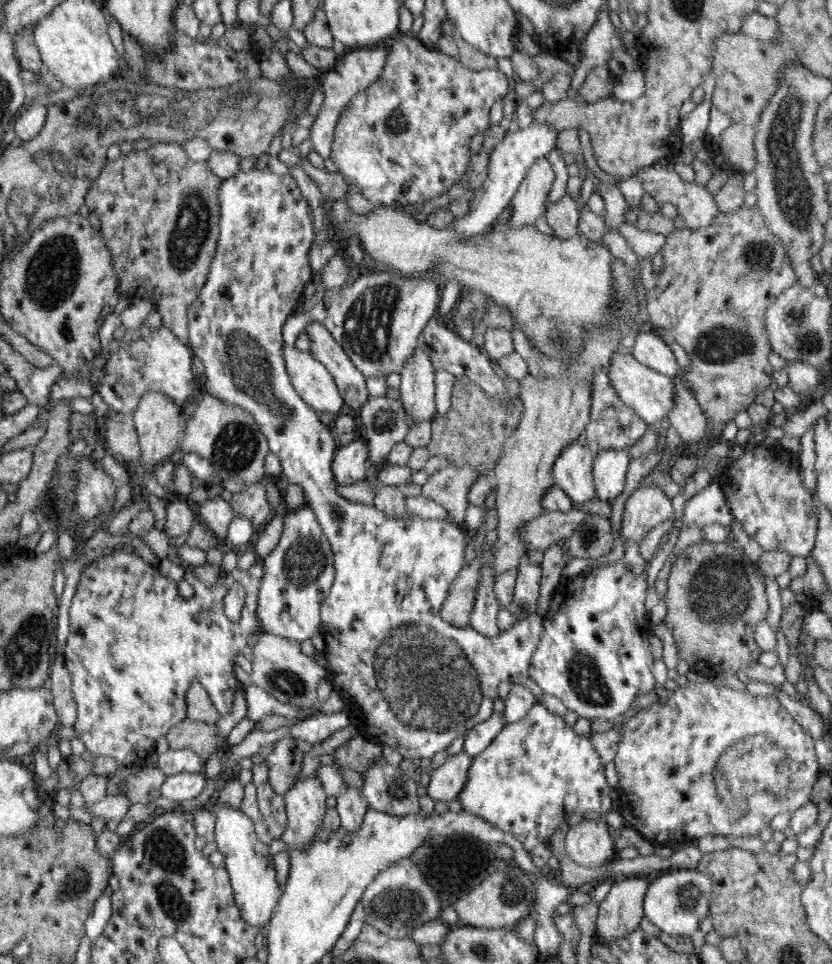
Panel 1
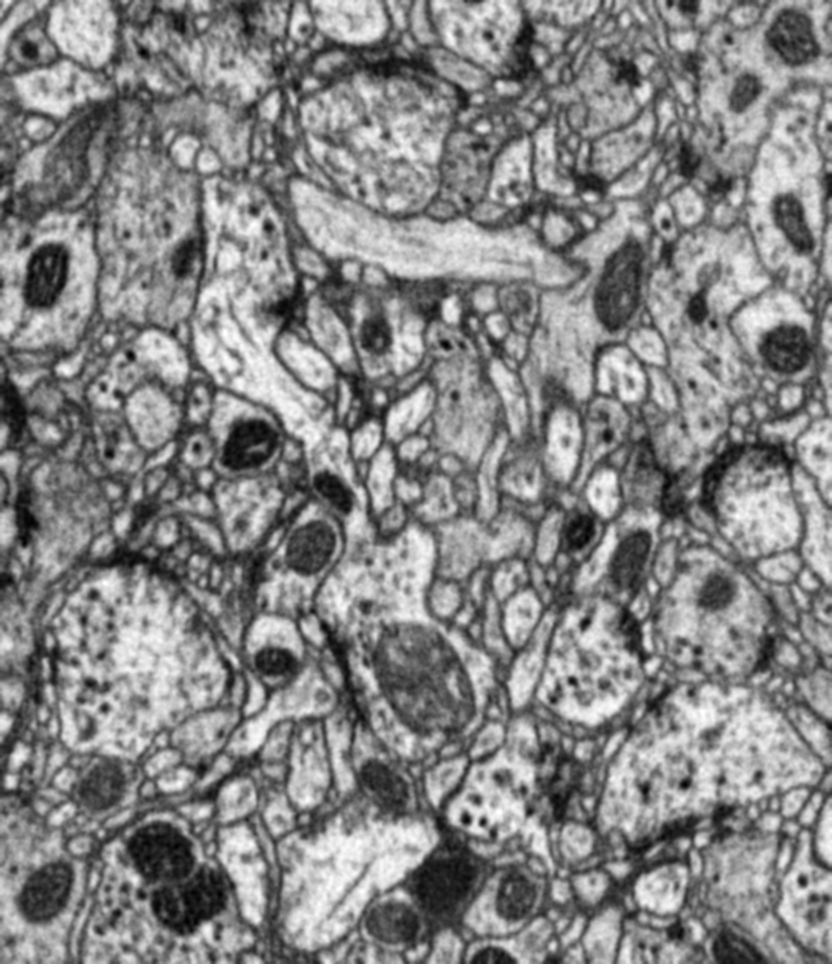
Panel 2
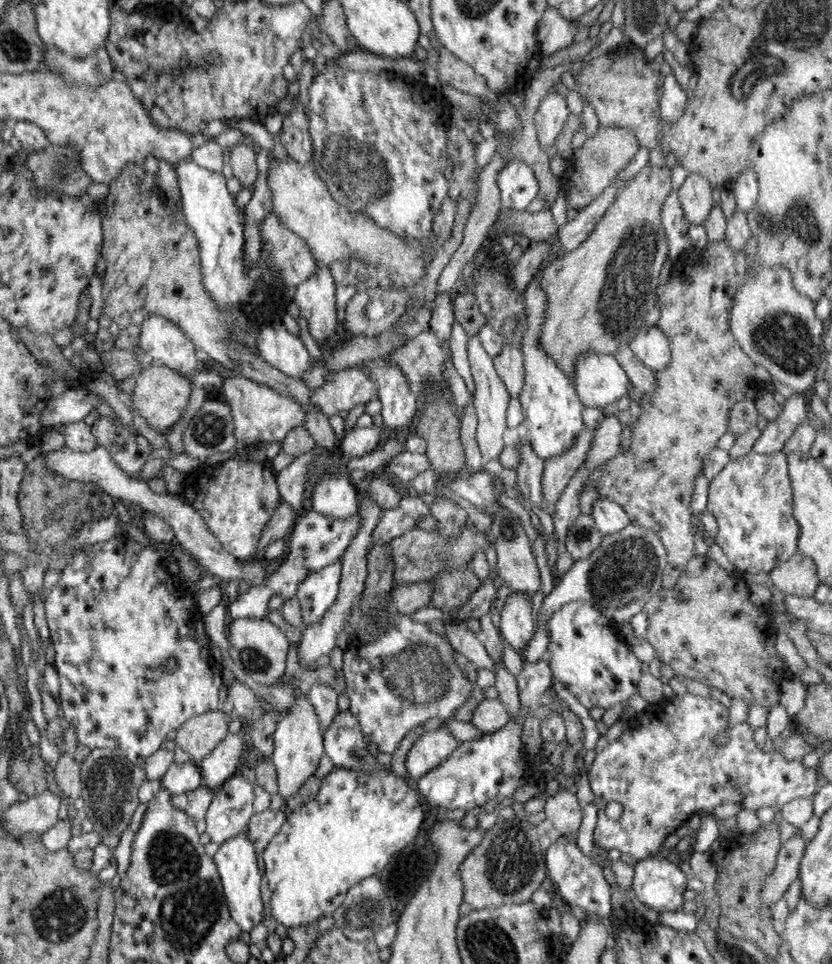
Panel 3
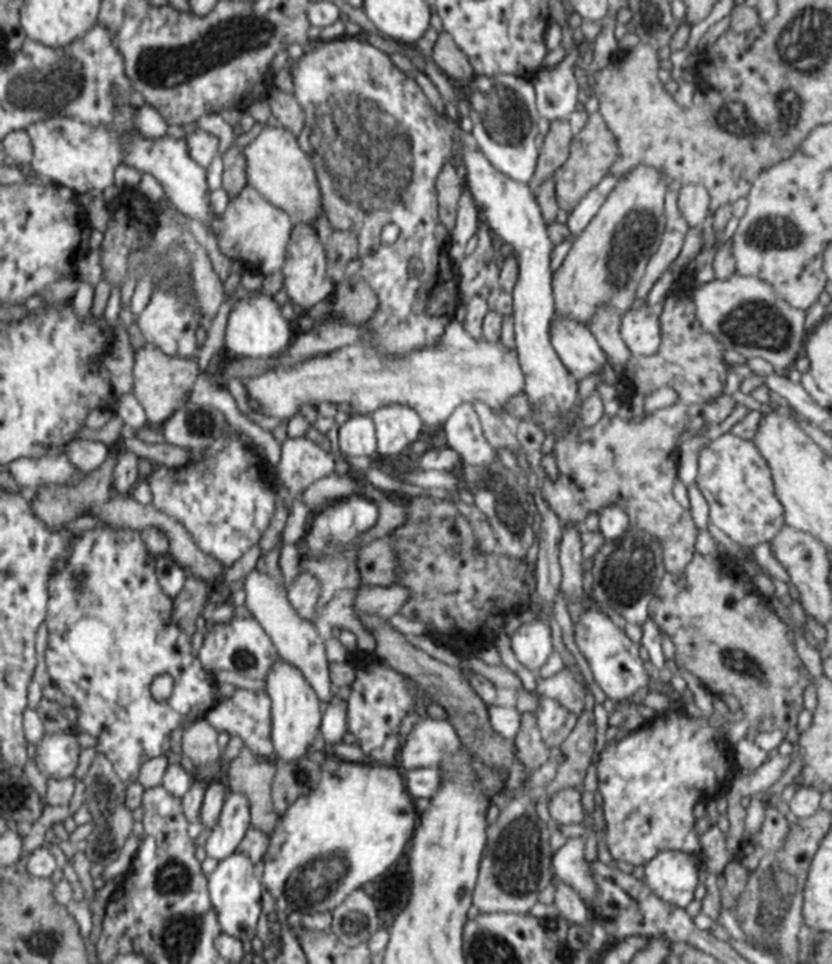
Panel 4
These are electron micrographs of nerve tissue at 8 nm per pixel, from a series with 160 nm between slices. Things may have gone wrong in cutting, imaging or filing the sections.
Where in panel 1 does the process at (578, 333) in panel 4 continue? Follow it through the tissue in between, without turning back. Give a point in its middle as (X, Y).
(651, 395)

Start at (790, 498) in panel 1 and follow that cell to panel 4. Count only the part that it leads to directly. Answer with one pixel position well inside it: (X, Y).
(733, 476)

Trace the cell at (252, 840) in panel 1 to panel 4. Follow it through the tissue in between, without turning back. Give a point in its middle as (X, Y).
(234, 890)

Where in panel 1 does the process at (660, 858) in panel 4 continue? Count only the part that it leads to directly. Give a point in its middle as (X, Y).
(677, 901)

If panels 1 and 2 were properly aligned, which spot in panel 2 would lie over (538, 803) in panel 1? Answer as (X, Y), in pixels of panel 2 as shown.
(536, 816)

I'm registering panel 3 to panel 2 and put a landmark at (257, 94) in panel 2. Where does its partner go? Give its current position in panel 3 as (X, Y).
(274, 93)

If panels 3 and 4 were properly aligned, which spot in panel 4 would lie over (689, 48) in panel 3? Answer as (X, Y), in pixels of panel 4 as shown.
(696, 69)

